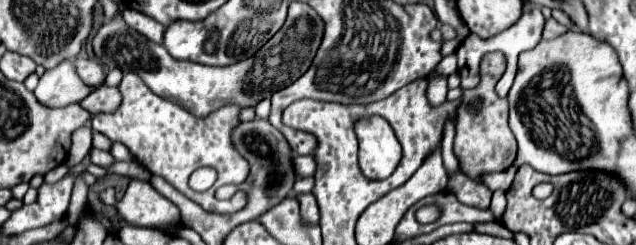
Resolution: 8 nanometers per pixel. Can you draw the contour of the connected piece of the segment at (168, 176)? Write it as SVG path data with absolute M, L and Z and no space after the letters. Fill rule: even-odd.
M126 73L118 89L122 93L120 107L112 113L96 113L94 131L104 133L110 141L124 143L140 165L144 165L152 175L164 177L172 187L180 189L202 209L216 213L234 213L244 207L246 195L242 191L238 191L228 201L218 201L214 197L214 191L220 185L240 185L248 177L248 161L236 151L232 143L232 131L240 123L240 107L224 105L212 111L212 115L198 119L192 117L192 113L188 113L184 107L152 93L136 73ZM202 165L214 167L218 171L218 179L208 191L196 193L194 189L190 189L188 177Z

